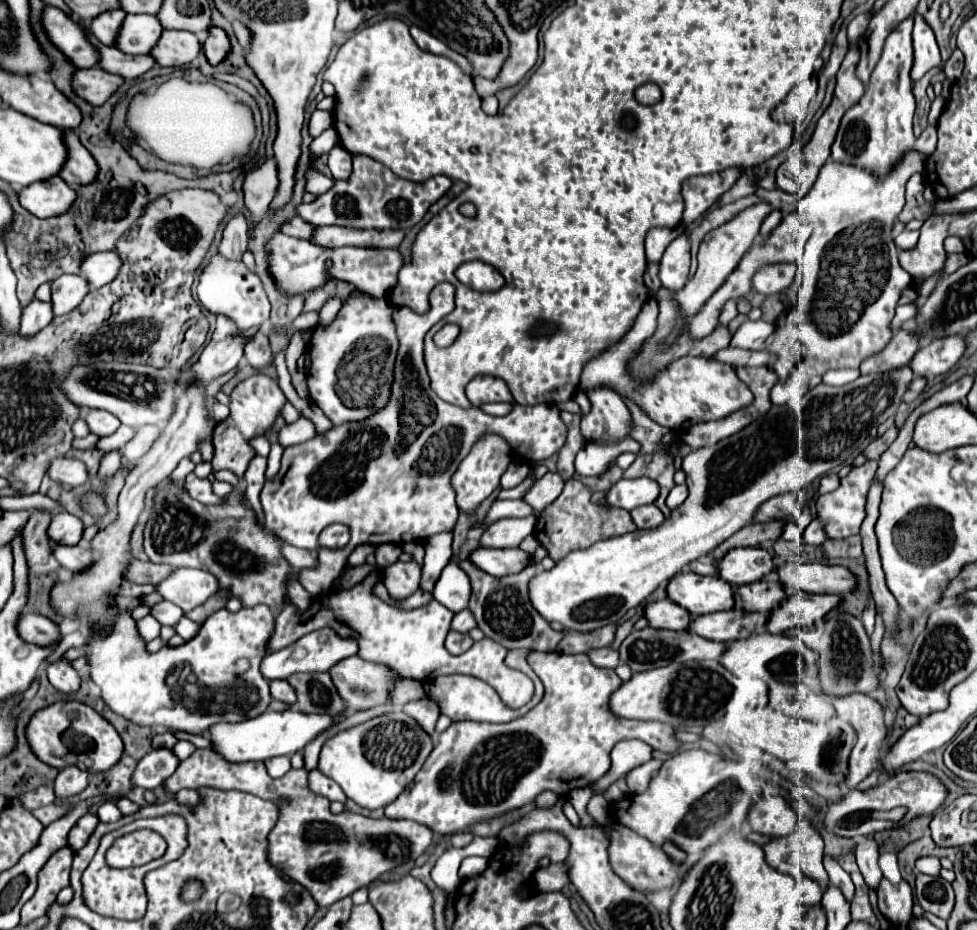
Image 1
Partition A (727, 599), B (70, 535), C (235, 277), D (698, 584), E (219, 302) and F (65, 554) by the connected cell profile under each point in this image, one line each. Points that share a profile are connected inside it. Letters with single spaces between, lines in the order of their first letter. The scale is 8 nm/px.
A D
B
C E
F

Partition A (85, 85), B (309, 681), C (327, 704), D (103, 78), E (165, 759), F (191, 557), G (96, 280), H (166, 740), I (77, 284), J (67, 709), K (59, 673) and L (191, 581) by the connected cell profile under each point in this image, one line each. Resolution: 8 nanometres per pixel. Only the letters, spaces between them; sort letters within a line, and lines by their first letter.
A D
B C
E
F
G
H
I
J
K
L

